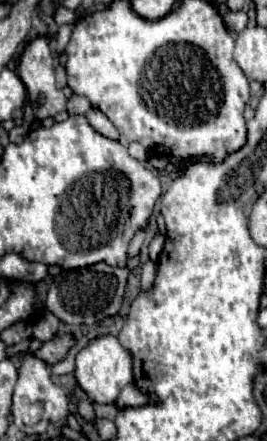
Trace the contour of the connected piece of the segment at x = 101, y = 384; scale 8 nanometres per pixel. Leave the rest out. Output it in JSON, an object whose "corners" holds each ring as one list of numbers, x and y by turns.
{"corners":[[112,335,94,339,76,355,74,377,76,377,78,385,86,391,86,395,90,397,92,403,100,403,100,405,114,403,118,399,122,387,126,387,134,379,134,375,132,375,132,357,120,345,120,341]]}

